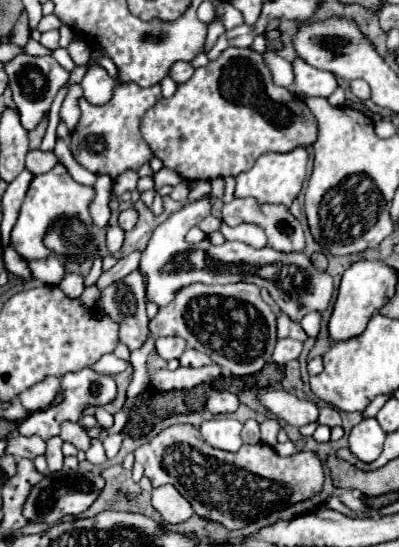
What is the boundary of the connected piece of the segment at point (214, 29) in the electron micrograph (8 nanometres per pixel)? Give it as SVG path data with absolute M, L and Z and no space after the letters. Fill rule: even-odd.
M214 18L214 22L208 26L208 38L206 38L206 50L210 50L216 42L216 38L224 34L224 24L220 22L220 18Z

